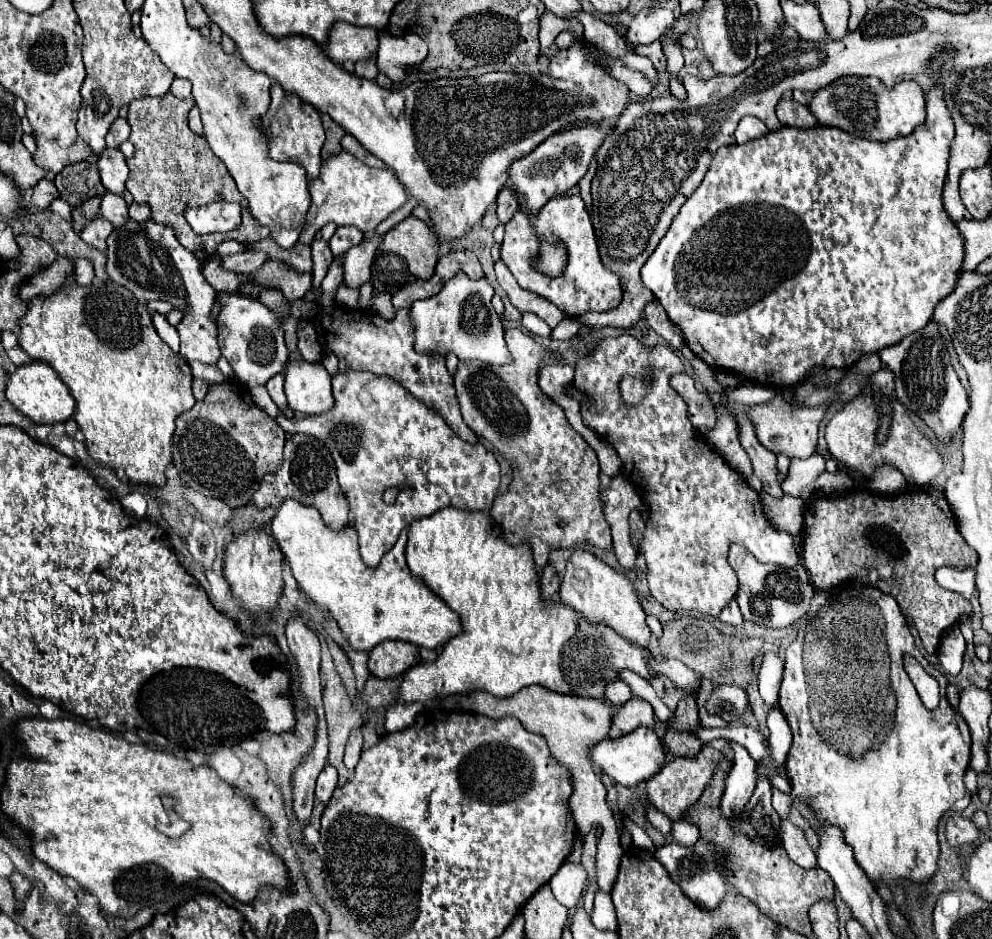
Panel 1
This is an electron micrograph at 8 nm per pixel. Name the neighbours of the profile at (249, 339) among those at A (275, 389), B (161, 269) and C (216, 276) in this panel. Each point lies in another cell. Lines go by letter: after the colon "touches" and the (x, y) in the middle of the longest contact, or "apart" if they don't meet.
A: touches (274, 375)
B: touches (217, 337)
C: touches (226, 292)

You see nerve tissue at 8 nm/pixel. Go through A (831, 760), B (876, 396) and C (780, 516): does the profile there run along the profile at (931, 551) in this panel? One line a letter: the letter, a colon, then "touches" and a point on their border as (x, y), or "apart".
A: touches (876, 587)
B: touches (921, 485)
C: touches (802, 527)

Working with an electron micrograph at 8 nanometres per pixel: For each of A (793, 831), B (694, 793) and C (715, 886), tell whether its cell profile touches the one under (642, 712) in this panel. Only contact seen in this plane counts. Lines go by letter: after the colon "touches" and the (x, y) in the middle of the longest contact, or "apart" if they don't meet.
A: apart
B: apart
C: apart

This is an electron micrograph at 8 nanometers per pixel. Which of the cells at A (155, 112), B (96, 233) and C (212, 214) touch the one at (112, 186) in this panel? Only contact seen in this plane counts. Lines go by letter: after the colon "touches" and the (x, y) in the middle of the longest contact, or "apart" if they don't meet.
A: touches (128, 173)
B: apart
C: apart

